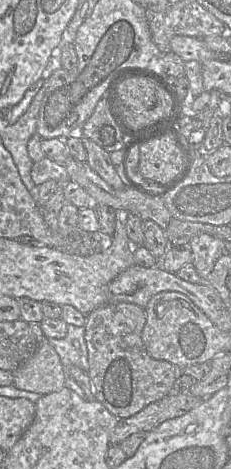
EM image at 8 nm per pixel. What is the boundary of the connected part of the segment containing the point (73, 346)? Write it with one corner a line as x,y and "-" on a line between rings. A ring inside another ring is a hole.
67,326
67,334
62,339
47,338
49,344
54,348
56,353
60,357
60,361
65,369
65,379
66,379
66,369
71,366
79,367
80,369
88,373
89,363
88,363
88,350
84,337
85,326

